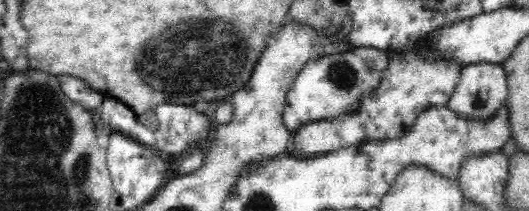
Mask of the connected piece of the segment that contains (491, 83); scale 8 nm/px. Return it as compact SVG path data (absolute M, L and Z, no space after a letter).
M478 62L464 66L446 107L465 120L488 121L506 102L508 97L507 77L503 65Z

